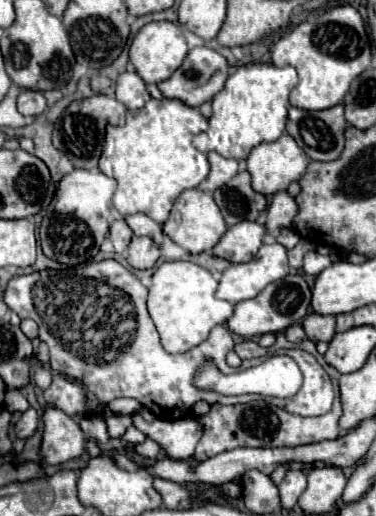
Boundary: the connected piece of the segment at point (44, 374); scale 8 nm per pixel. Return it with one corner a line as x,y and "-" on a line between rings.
41,367
40,369
36,370
32,379
36,386
42,390
45,390
52,382
52,374
50,369

